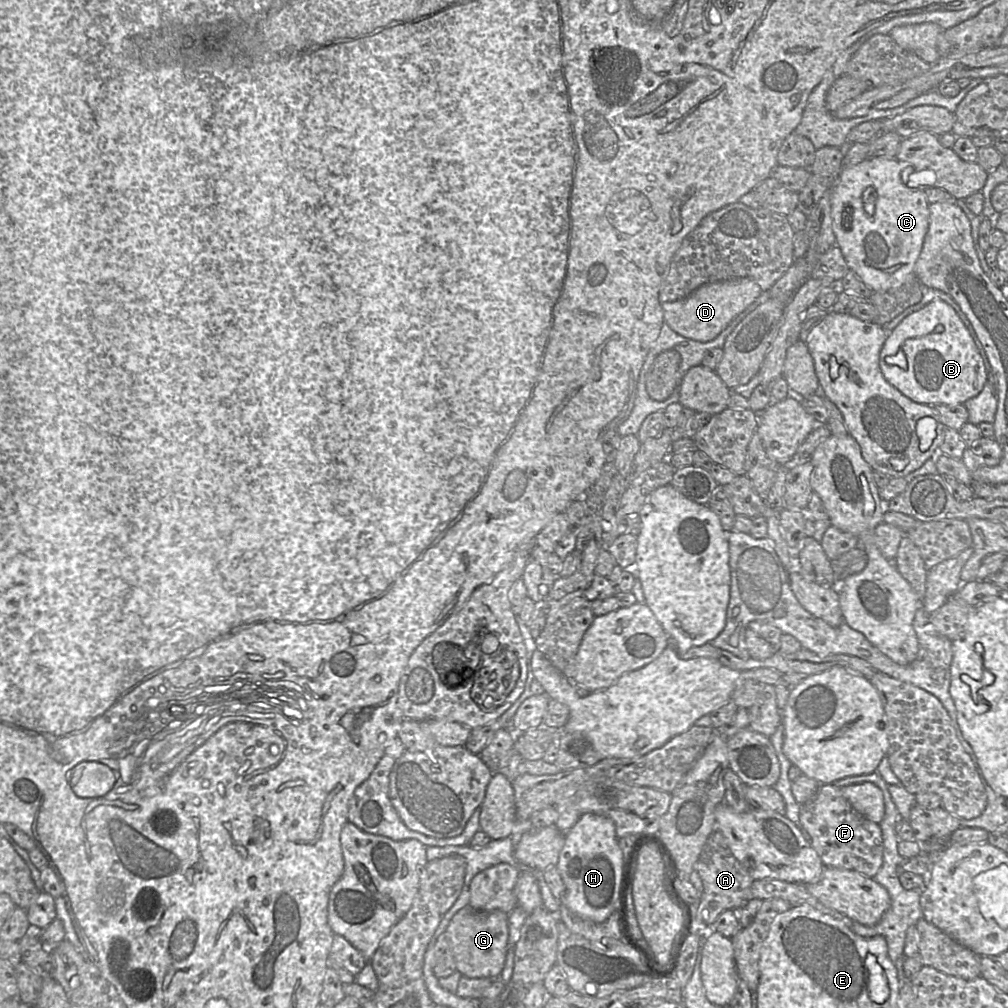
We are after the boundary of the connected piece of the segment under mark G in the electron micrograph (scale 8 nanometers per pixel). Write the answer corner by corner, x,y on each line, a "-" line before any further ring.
465,906
449,923
445,933
449,937
457,970
469,978
499,977
508,951
508,914
501,910
479,911

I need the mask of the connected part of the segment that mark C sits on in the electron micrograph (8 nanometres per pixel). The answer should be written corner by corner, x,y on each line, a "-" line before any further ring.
869,157
855,165
843,165
832,185
831,216
835,245
841,249
849,269
873,291
898,288
909,275
914,274
929,228
929,203
924,190
910,188
902,182
901,172
908,166
913,164
897,158

